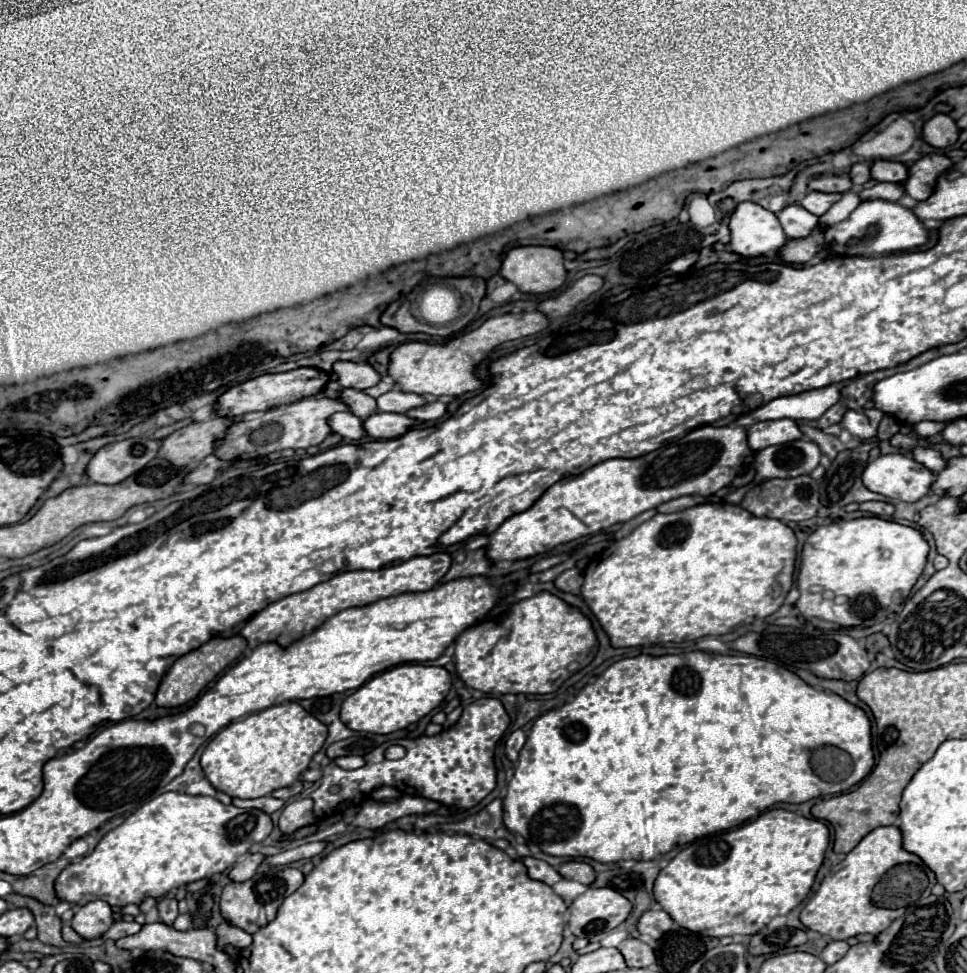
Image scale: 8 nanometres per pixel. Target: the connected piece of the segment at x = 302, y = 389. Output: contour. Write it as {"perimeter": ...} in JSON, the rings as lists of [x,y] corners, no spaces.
{"perimeter":[[[300,367],[300,369],[286,371],[286,373],[266,373],[266,375],[248,379],[240,385],[230,387],[228,391],[224,391],[218,397],[214,409],[220,417],[240,417],[250,411],[268,411],[272,407],[288,405],[288,403],[294,403],[302,397],[310,397],[310,395],[320,393],[322,387],[326,385],[326,381],[328,381],[328,375],[318,369],[312,369],[312,367]]]}

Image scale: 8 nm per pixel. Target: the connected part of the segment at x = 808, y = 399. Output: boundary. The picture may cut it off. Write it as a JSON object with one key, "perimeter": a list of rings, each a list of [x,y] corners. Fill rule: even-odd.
{"perimeter":[[[828,385],[822,389],[812,389],[804,391],[798,395],[786,395],[772,399],[770,403],[758,407],[756,411],[750,411],[748,415],[740,415],[734,423],[742,427],[750,427],[752,423],[758,421],[768,421],[768,419],[818,419],[828,411],[834,403],[840,399],[840,389],[842,385]]]}

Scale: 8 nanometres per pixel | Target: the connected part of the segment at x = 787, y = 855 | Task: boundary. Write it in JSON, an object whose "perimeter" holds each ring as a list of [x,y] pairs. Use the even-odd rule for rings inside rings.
{"perimeter":[[[770,809],[752,823],[702,837],[686,845],[658,873],[654,881],[654,899],[680,927],[688,931],[718,939],[726,935],[754,935],[762,927],[766,927],[772,917],[790,913],[806,899],[824,861],[828,841],[830,833],[822,821],[802,817],[786,809]]]}

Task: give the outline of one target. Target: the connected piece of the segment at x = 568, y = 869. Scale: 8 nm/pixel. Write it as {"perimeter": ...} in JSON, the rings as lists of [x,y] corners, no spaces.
{"perimeter":[[[566,861],[558,867],[558,873],[564,879],[572,879],[572,881],[578,881],[578,883],[584,883],[584,885],[590,885],[596,877],[594,869],[584,861]]]}

